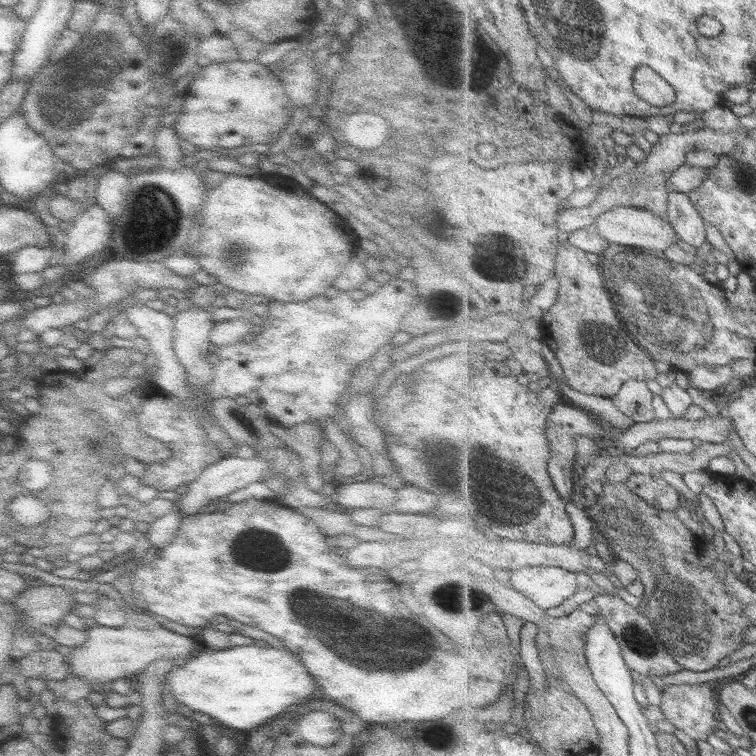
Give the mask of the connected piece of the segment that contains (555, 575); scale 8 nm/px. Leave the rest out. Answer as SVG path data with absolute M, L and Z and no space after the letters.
M528 566L524 570L524 576L518 576L518 590L546 611L559 608L579 589L578 574L563 568Z

